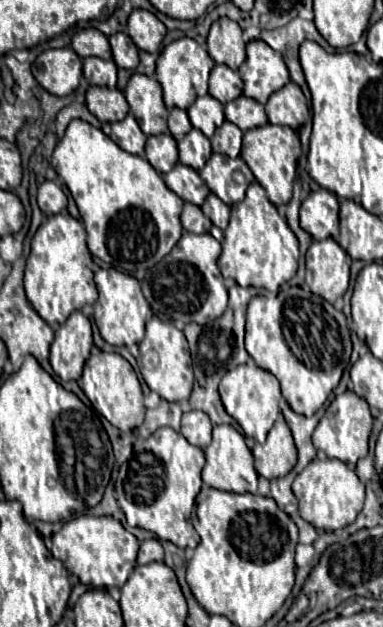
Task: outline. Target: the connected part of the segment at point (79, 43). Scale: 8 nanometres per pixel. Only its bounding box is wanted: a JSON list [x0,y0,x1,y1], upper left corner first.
[71,29,113,61]

